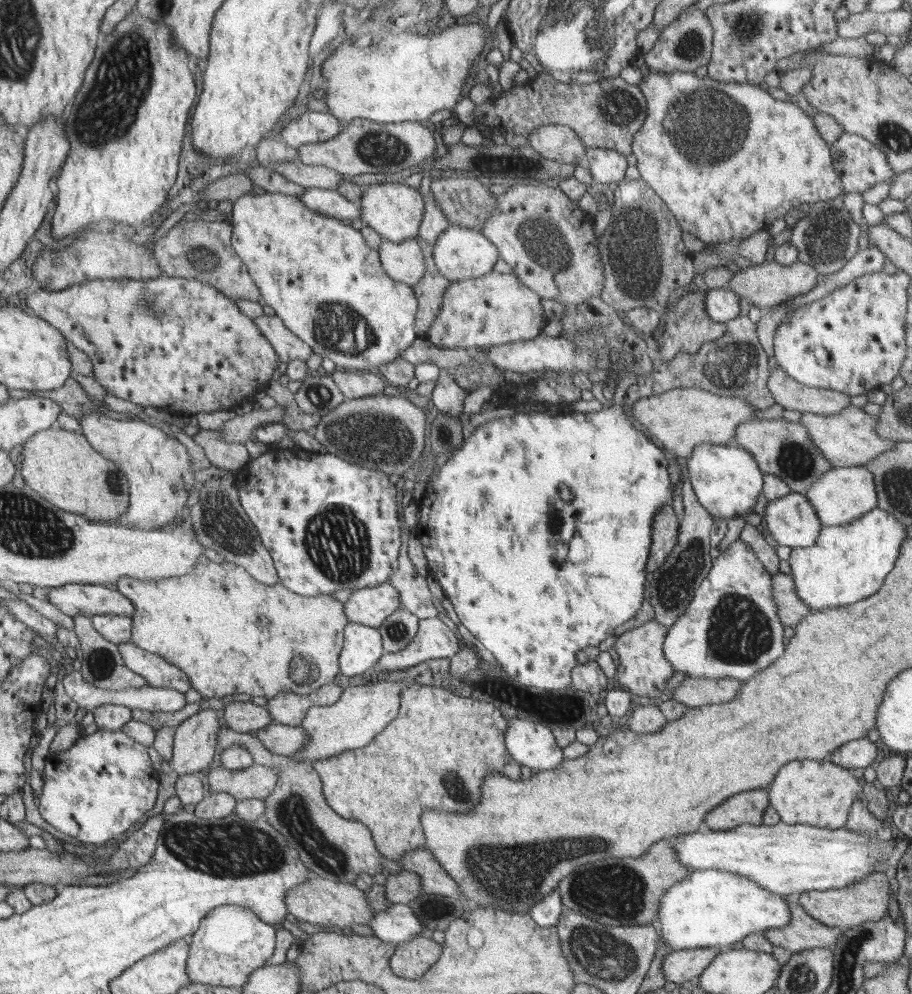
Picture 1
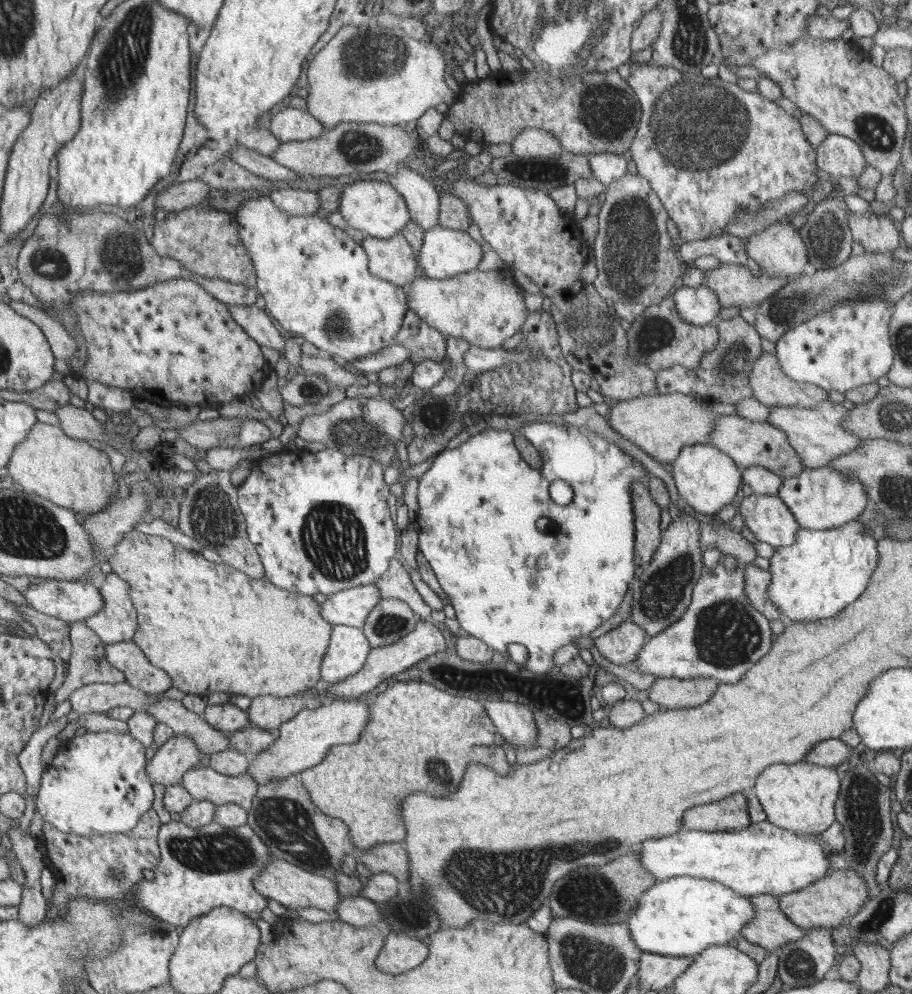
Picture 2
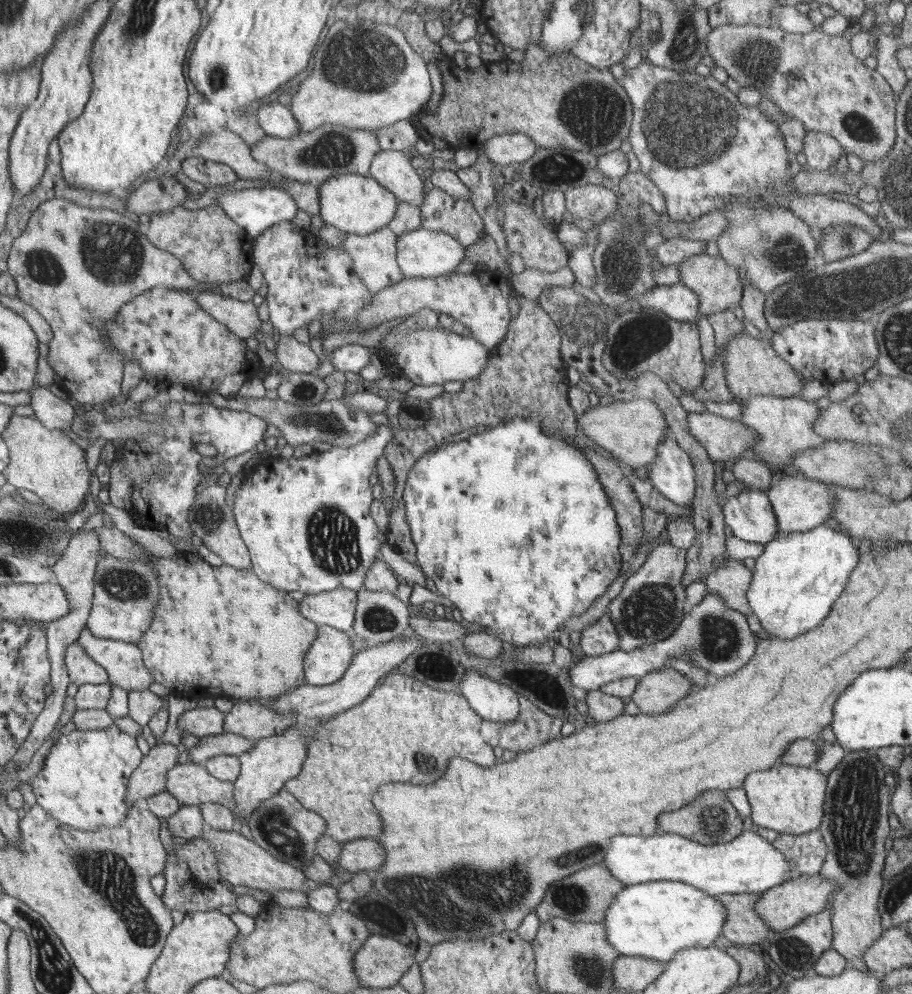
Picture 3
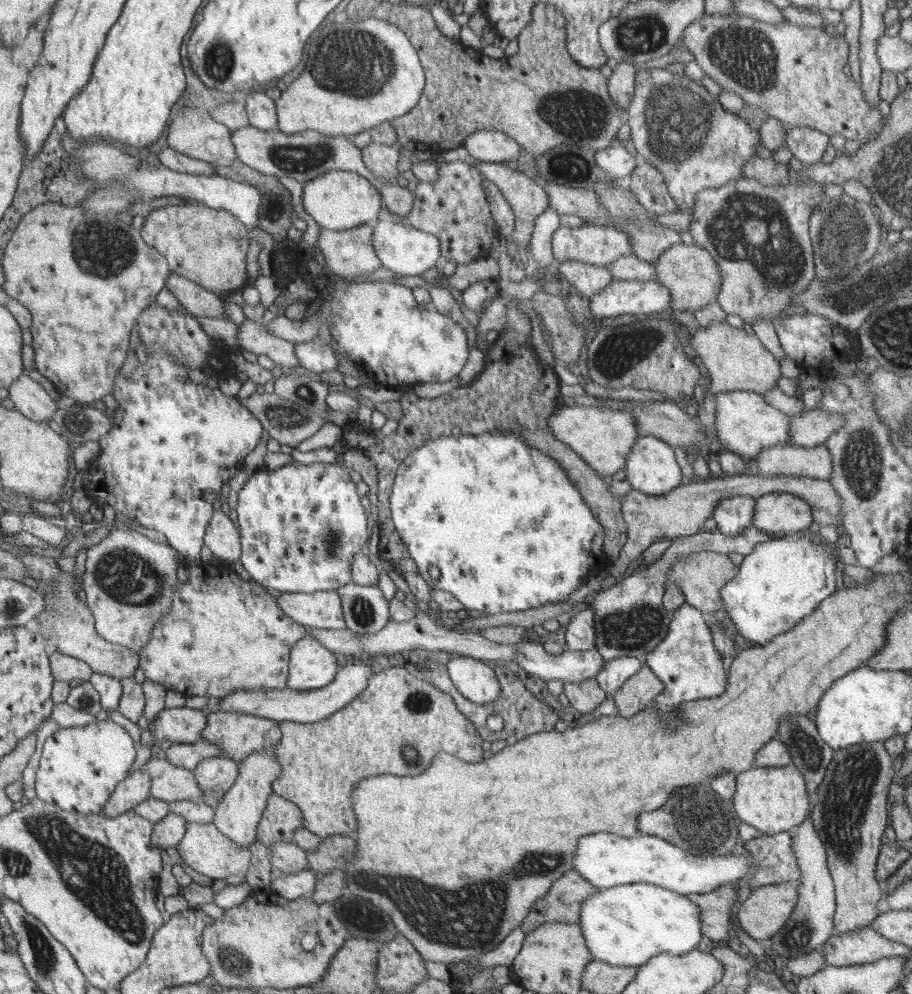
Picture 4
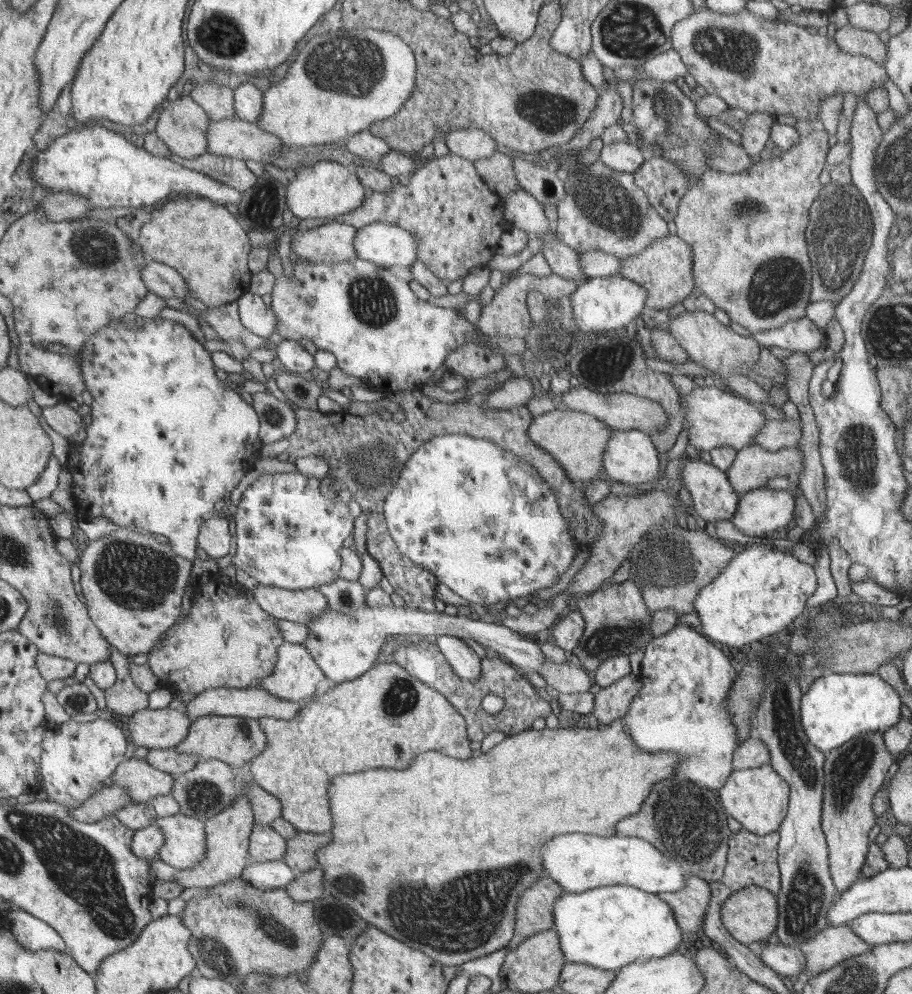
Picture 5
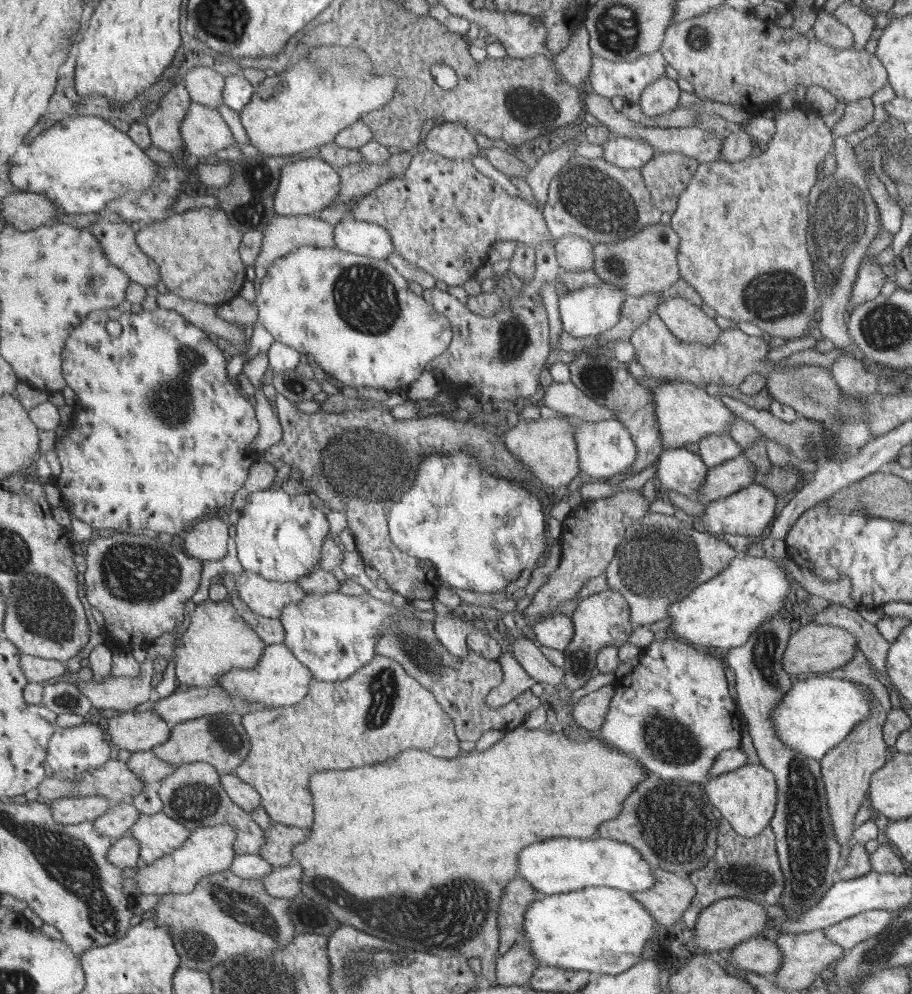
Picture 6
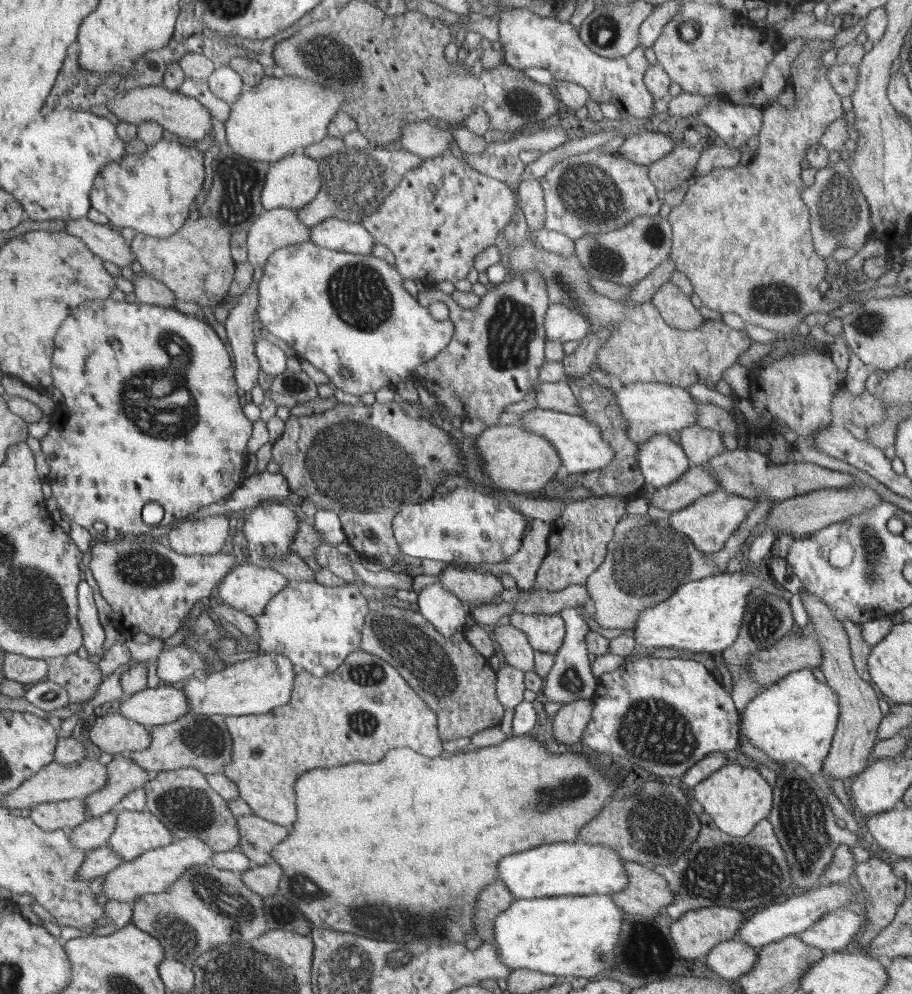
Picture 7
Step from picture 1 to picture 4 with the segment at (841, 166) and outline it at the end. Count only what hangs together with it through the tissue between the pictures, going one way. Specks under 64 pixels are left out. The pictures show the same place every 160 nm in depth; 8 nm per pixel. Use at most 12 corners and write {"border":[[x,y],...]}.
{"border":[[789,127],[794,158],[816,164],[830,138],[812,127]]}

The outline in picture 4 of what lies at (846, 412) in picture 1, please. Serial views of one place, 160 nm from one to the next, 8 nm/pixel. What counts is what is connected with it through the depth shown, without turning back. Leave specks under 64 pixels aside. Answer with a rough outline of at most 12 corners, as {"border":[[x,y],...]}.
{"border":[[752,391],[715,393],[718,450],[788,444],[790,416]]}

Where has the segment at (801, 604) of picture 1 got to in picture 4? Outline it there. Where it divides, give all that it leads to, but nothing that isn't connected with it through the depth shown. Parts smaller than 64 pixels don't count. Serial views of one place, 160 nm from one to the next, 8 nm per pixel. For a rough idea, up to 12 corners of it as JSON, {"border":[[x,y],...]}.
{"border":[[692,553],[667,572],[707,617],[739,568],[726,554]]}

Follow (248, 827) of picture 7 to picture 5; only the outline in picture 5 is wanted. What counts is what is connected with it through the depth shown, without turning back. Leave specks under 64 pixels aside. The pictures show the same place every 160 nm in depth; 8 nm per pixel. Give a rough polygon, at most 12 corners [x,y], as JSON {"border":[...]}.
{"border":[[298,832],[288,843],[285,864],[297,875],[318,866],[317,852],[330,833]]}

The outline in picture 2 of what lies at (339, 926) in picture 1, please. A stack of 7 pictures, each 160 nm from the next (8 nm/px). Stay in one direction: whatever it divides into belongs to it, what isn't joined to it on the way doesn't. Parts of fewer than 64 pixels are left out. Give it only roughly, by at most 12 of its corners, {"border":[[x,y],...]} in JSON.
{"border":[[274,856],[253,886],[294,911],[335,912],[334,880]]}

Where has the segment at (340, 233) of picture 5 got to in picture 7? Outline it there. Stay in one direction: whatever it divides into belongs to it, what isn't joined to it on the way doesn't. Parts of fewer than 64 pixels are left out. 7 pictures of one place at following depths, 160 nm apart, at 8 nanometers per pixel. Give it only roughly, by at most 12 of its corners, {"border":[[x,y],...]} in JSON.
{"border":[[292,209],[264,210],[247,230],[247,261],[277,249],[312,232]]}

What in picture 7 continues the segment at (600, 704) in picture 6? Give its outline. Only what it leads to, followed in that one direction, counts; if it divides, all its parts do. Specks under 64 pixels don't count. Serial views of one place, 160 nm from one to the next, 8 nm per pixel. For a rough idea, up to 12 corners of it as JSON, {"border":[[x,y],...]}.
{"border":[[591,698],[564,704],[553,720],[554,737],[581,740],[594,705]]}

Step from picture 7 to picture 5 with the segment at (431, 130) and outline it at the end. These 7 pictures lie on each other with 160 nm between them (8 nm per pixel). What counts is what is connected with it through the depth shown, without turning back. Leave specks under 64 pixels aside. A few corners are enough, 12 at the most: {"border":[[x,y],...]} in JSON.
{"border":[[478,128],[450,131],[444,139],[452,154],[471,161],[499,149]]}

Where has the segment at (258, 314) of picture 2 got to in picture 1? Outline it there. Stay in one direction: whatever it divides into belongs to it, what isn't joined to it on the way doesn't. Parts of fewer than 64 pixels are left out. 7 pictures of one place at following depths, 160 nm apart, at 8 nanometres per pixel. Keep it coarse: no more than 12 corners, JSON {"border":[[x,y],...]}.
{"border":[[278,315],[253,321],[282,363],[306,362],[313,348]]}

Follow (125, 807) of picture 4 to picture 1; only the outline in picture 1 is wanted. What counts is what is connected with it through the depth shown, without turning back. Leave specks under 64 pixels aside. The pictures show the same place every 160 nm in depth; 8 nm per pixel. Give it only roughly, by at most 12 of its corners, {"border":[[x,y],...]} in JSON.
{"border":[[199,710],[173,736],[168,763],[180,775],[212,764],[222,712]]}

